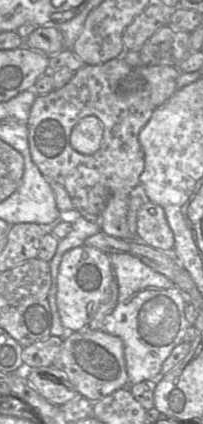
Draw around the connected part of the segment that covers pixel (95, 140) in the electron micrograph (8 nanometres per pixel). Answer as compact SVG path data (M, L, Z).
M95 116L82 118L72 129L70 144L83 155L92 155L100 149L103 139L103 125Z

